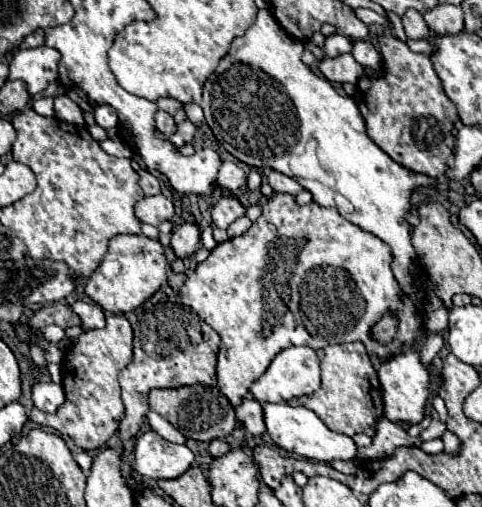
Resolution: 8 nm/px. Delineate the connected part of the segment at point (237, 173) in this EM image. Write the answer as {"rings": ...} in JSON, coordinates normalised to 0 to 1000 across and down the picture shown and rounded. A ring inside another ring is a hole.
{"rings":[[[463,320],[454,331],[450,363],[479,379],[496,379],[508,367],[508,339],[488,320]]]}

